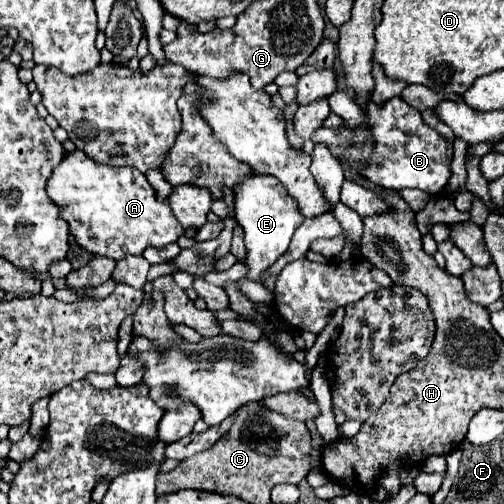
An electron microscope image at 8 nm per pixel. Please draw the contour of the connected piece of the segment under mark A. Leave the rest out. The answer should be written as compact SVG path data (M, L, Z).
M74 150L62 158L54 168L48 180L50 200L60 208L60 218L70 224L70 234L76 238L76 244L94 256L106 256L112 260L122 260L126 254L142 254L148 246L164 248L184 236L186 230L174 218L170 204L158 202L154 188L148 184L146 176L134 168L114 168L90 160L82 150Z

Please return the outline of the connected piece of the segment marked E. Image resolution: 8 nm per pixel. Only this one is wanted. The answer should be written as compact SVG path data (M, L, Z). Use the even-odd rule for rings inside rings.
M252 174L242 184L238 184L238 188L234 188L234 196L236 196L234 202L236 220L246 234L246 252L248 252L244 260L244 266L248 268L246 278L258 282L262 274L288 250L292 234L302 224L304 216L298 212L294 198L282 188L282 184L274 176Z

